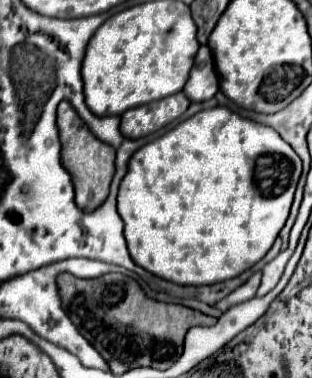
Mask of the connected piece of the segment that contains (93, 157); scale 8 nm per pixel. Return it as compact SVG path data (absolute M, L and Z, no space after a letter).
M61 102L57 108L57 128L59 128L61 144L63 144L61 160L67 172L73 176L75 202L83 212L93 212L109 196L109 184L115 174L115 148L97 140L69 102Z

